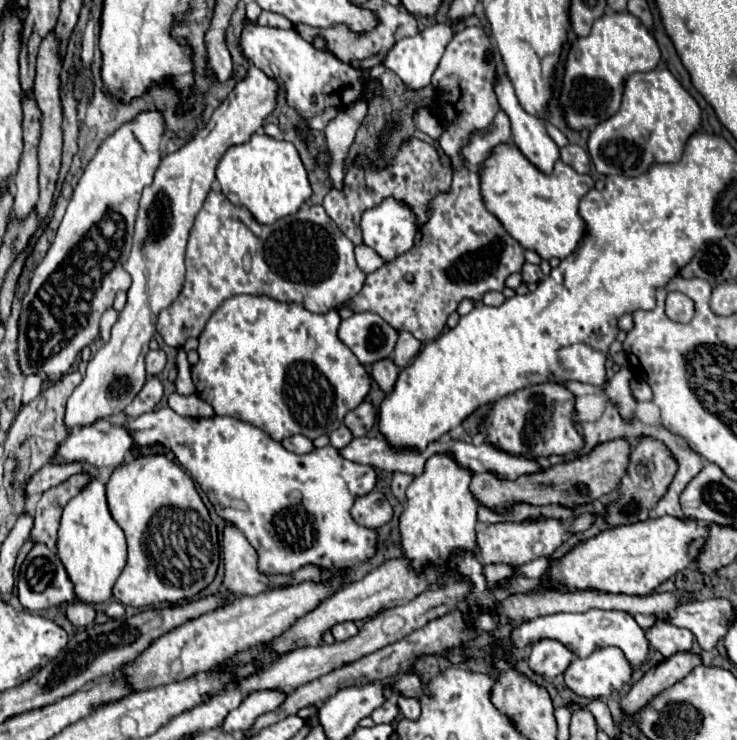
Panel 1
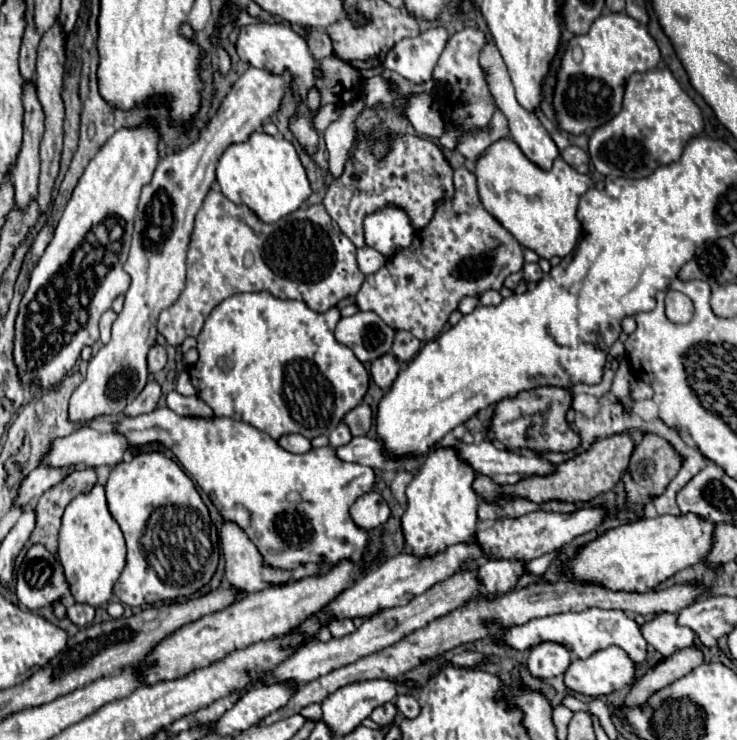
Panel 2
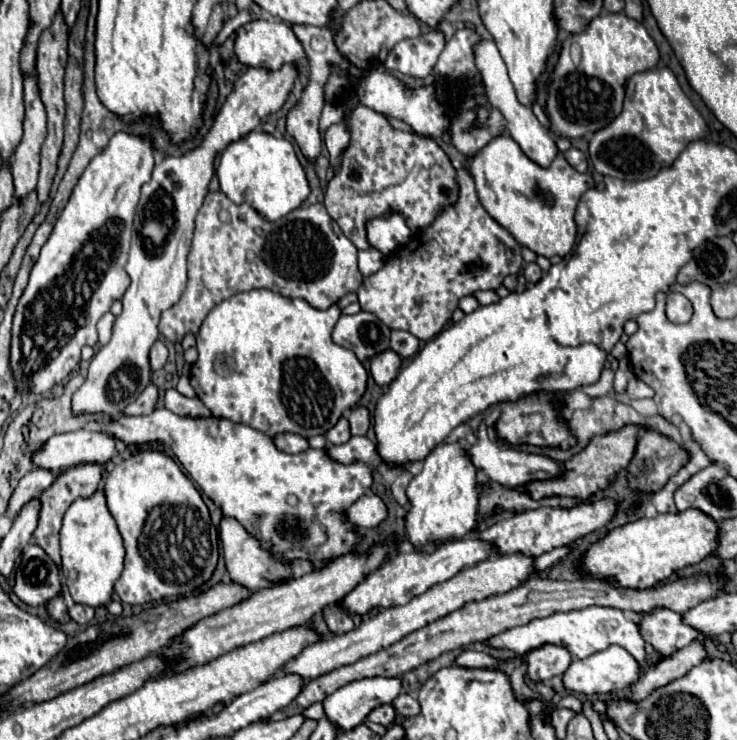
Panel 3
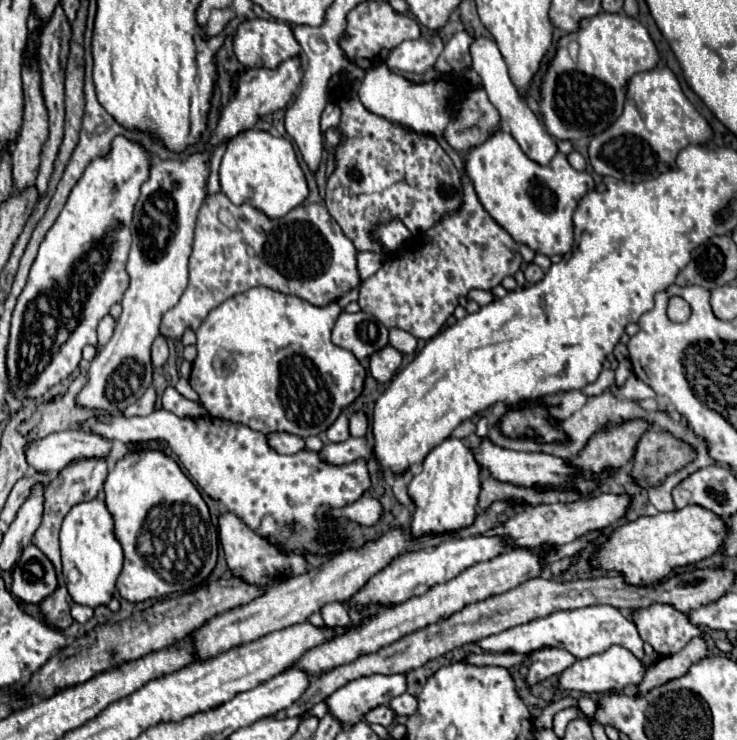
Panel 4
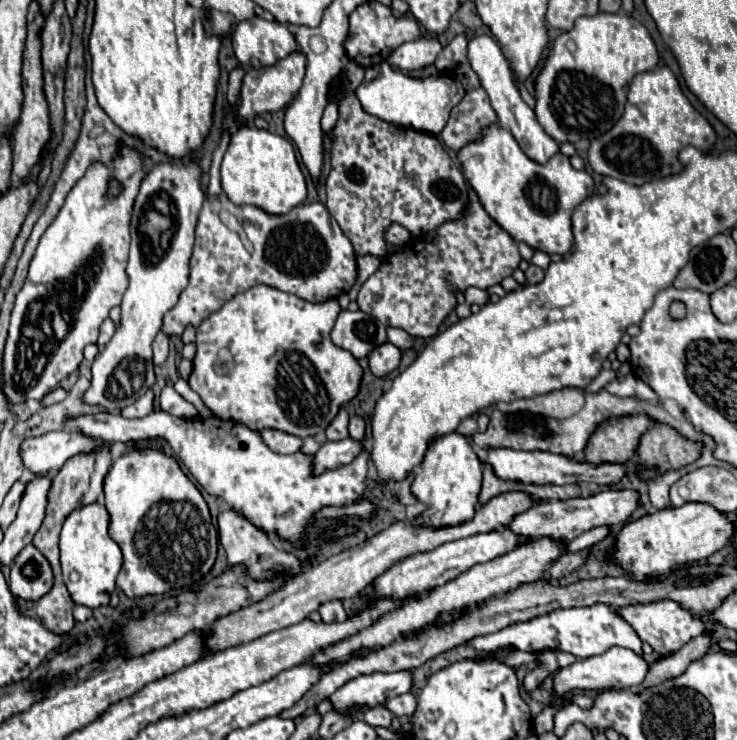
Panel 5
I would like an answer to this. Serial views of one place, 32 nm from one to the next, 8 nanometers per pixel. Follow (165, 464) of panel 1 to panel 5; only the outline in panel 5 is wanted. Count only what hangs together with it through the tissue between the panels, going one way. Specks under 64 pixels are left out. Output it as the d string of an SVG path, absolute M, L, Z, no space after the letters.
M150 448L122 454L104 478L104 502L110 516L108 534L124 554L116 586L128 598L190 588L210 572L216 560L218 530L210 522L200 490L172 456Z

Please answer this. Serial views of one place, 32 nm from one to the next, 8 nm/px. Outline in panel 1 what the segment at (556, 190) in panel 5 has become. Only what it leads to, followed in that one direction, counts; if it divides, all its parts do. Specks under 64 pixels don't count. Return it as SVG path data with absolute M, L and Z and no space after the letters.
M514 142L494 146L490 156L480 164L478 176L484 206L500 220L506 232L522 244L522 248L538 252L544 260L550 260L552 256L564 260L574 252L586 232L586 224L578 216L578 202L594 186L590 176L578 174L562 160L554 164L552 174L544 174Z

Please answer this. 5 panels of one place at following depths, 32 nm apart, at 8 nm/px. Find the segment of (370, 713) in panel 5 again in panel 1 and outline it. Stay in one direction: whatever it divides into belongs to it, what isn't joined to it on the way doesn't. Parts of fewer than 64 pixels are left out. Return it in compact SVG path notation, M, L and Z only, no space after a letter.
M386 700L380 708L376 708L376 710L372 712L370 718L372 718L376 724L392 724L398 714L400 714L400 710L398 710L396 702L394 702L394 700Z

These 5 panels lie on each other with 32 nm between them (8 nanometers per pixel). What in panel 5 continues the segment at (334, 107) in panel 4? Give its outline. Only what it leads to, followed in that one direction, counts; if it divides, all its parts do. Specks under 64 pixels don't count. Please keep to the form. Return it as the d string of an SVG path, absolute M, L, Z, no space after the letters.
M330 102L326 106L326 110L324 110L324 116L322 116L322 130L324 132L330 132L332 126L336 124L336 120L338 120L338 104L336 102Z

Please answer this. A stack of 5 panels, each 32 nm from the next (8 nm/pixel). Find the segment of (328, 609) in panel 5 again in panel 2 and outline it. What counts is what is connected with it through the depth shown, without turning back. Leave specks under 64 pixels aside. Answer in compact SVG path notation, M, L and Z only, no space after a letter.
M332 618L332 620L328 620L328 628L330 628L330 632L332 632L334 638L342 638L342 636L346 636L346 634L350 634L350 632L356 630L354 622L348 620L348 618L344 618L344 620Z

